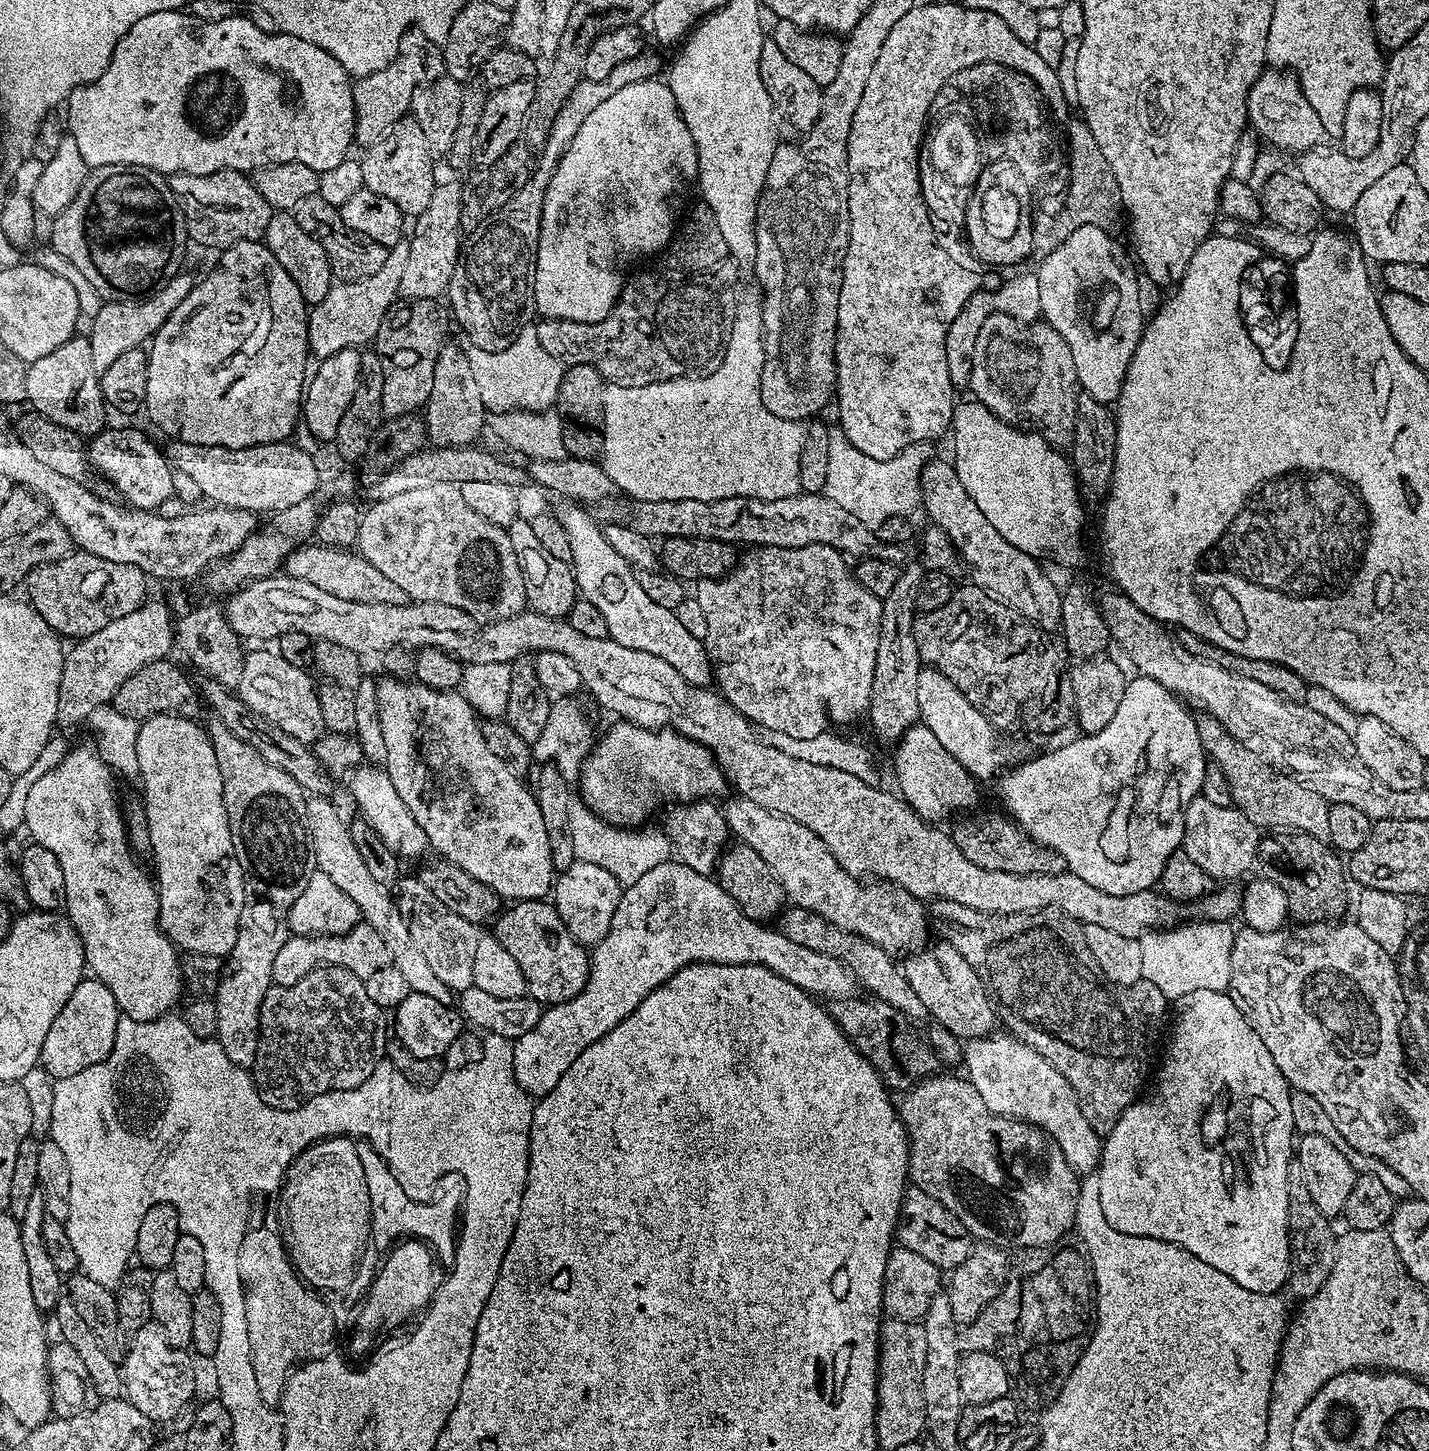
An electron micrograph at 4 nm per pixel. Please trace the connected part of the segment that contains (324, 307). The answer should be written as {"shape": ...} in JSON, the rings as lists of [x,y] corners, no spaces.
{"shape":[[[407,243],[395,244],[393,248],[387,249],[387,253],[386,262],[378,269],[378,274],[370,274],[370,278],[333,283],[326,298],[322,298],[320,304],[311,305],[308,314],[308,347],[311,355],[323,358],[338,354],[338,350],[359,349],[364,346],[360,344],[367,340],[368,343],[375,341],[378,326],[382,326],[382,318],[400,296],[408,253]]]}

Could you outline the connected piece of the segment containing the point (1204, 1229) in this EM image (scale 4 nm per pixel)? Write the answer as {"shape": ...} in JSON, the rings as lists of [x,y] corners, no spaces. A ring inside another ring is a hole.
{"shape":[[[1190,990],[1190,994],[1186,994],[1175,1001],[1174,1015],[1170,1020],[1170,1028],[1171,1024],[1172,1033],[1168,1036],[1168,1045],[1164,1048],[1164,1057],[1162,1057],[1161,1060],[1159,1057],[1158,1067],[1154,1072],[1154,1080],[1156,1076],[1156,1093],[1154,1093],[1153,1096],[1146,1097],[1147,1095],[1145,1095],[1143,1098],[1137,1098],[1137,1100],[1120,1115],[1116,1125],[1111,1128],[1102,1140],[1100,1167],[1095,1175],[1098,1178],[1099,1194],[1100,1198],[1102,1198],[1102,1210],[1106,1214],[1106,1222],[1110,1222],[1110,1226],[1114,1226],[1114,1230],[1118,1230],[1122,1234],[1134,1234],[1142,1238],[1158,1238],[1162,1242],[1170,1242],[1171,1244],[1176,1244],[1179,1248],[1185,1248],[1190,1254],[1194,1254],[1194,1258],[1202,1258],[1202,1262],[1214,1266],[1214,1270],[1222,1270],[1222,1274],[1234,1278],[1234,1282],[1238,1282],[1238,1286],[1242,1286],[1246,1290],[1257,1292],[1258,1294],[1270,1294],[1271,1292],[1279,1293],[1281,1289],[1285,1287],[1287,1282],[1287,1268],[1290,1266],[1290,1246],[1288,1245],[1287,1236],[1287,1202],[1290,1187],[1290,1179],[1288,1180],[1288,1163],[1291,1165],[1294,1160],[1294,1133],[1296,1132],[1294,1117],[1290,1114],[1290,1098],[1292,1097],[1292,1092],[1290,1091],[1288,1080],[1282,1074],[1282,1070],[1278,1070],[1278,1066],[1274,1066],[1274,1058],[1270,1058],[1270,1050],[1266,1050],[1265,1044],[1262,1043],[1262,1038],[1258,1038],[1258,1034],[1252,1029],[1250,1022],[1246,1022],[1242,1010],[1238,1010],[1238,1006],[1234,1006],[1234,1002],[1228,996],[1227,991]]]}

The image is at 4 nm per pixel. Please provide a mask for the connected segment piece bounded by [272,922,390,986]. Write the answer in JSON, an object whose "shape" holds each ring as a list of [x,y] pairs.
{"shape":[[[363,922],[355,924],[349,932],[334,936],[298,936],[289,935],[288,940],[278,950],[278,958],[274,958],[274,970],[272,971],[272,983],[282,986],[294,986],[312,968],[318,968],[326,964],[337,964],[346,970],[350,970],[355,976],[367,978],[383,968],[389,967],[390,961],[386,942],[378,935],[374,926]]]}

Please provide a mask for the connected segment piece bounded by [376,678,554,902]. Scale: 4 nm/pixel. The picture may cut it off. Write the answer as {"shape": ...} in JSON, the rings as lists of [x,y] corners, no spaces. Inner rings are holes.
{"shape":[[[412,678],[408,680],[383,679],[376,680],[376,693],[378,694],[378,718],[382,721],[382,738],[386,741],[386,770],[390,774],[390,782],[394,782],[394,790],[398,790],[398,795],[402,797],[402,802],[406,802],[410,814],[414,814],[418,826],[426,830],[429,845],[433,849],[437,848],[440,851],[437,853],[449,864],[466,870],[466,874],[478,878],[478,882],[494,890],[496,895],[505,901],[545,899],[554,888],[554,869],[550,858],[550,838],[546,838],[546,825],[542,822],[542,810],[538,810],[538,802],[530,791],[529,785],[523,779],[515,777],[510,772],[509,766],[506,766],[500,758],[490,754],[488,737],[485,729],[480,729],[481,721],[475,709],[468,704],[466,697],[456,690],[443,692]]]}

